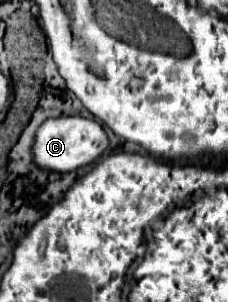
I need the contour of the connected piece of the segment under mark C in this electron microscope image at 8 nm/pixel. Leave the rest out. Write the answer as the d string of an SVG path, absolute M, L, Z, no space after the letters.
M57 117L57 119L47 119L37 129L31 153L33 153L33 163L39 169L69 173L73 169L93 163L107 149L107 145L109 145L107 135L97 121L85 117Z

